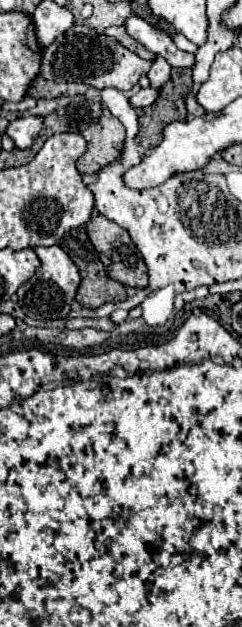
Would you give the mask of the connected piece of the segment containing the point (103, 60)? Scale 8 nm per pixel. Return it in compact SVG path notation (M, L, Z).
M75 25L63 37L55 41L49 49L43 49L43 59L41 59L41 71L39 75L45 79L53 81L77 81L85 83L95 89L105 89L105 87L115 87L121 91L129 91L139 83L141 73L147 73L151 67L151 61L139 59L135 53L119 45L113 37L95 33L93 29L87 29L85 25Z

